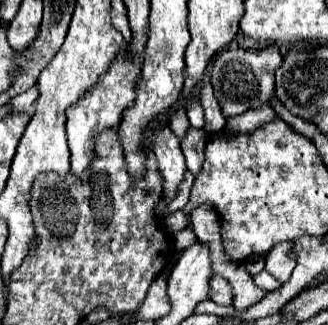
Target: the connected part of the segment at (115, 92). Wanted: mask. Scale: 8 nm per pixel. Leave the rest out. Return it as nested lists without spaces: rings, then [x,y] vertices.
[[[119,54],[115,66],[111,66],[111,70],[99,80],[99,86],[95,86],[95,90],[91,90],[91,94],[87,94],[83,102],[67,110],[67,142],[71,150],[71,172],[75,176],[81,176],[81,172],[95,160],[97,136],[101,136],[107,128],[115,128],[119,124],[119,118],[123,118],[123,110],[135,104],[139,74],[139,64],[127,62],[127,58]]]

